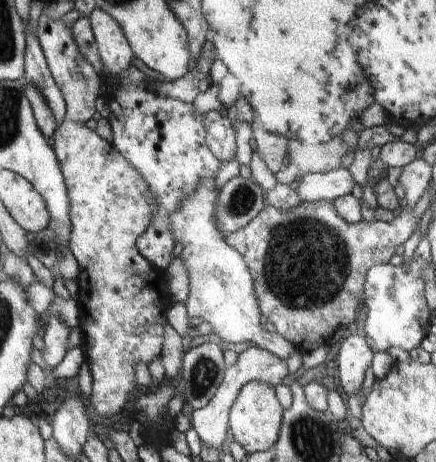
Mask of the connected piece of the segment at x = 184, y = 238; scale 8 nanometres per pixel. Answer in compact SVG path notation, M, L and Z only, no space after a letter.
M202 178L202 182L198 182L190 198L182 202L182 208L170 214L168 220L174 240L182 246L179 256L183 262L185 277L189 281L189 295L184 306L189 318L200 318L208 323L214 330L213 333L224 342L252 342L286 361L291 352L296 351L295 347L286 338L262 328L262 314L258 308L254 281L246 261L234 248L226 244L225 236L218 230L214 206L218 202L221 190L216 188L214 180L215 178Z

